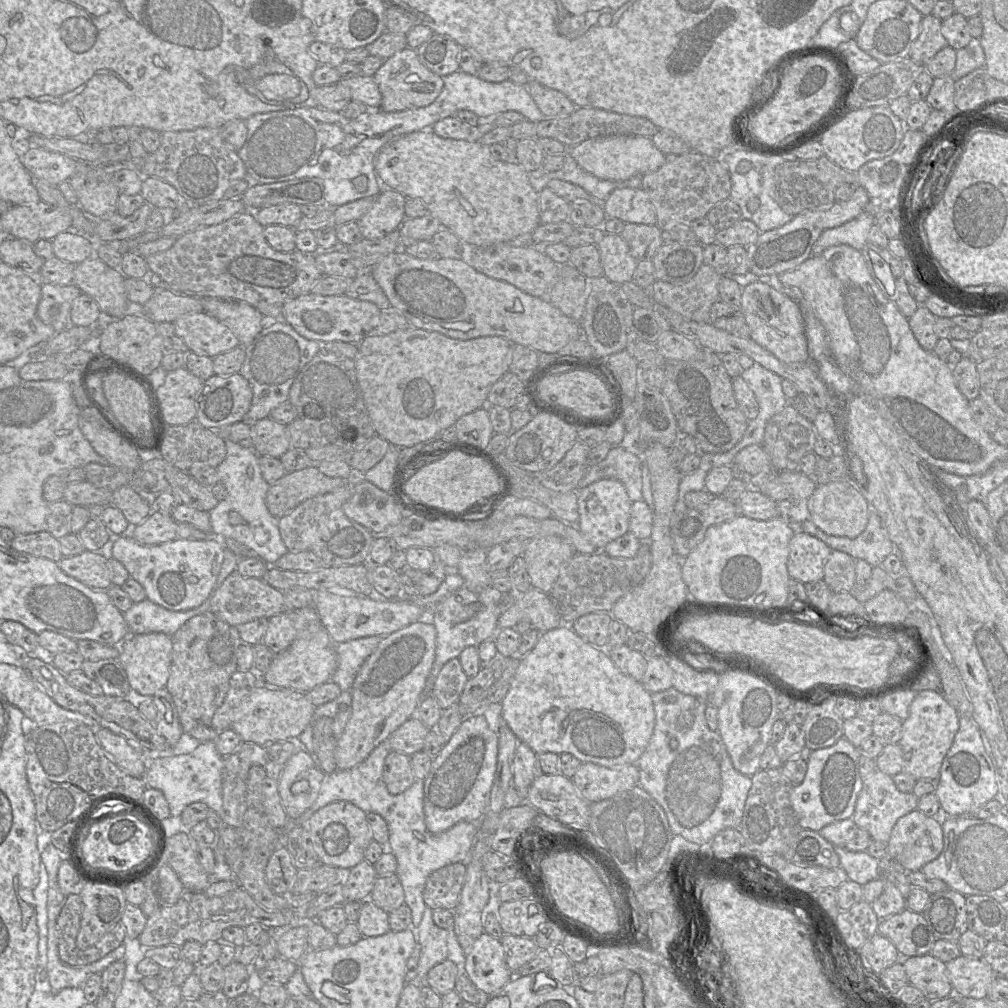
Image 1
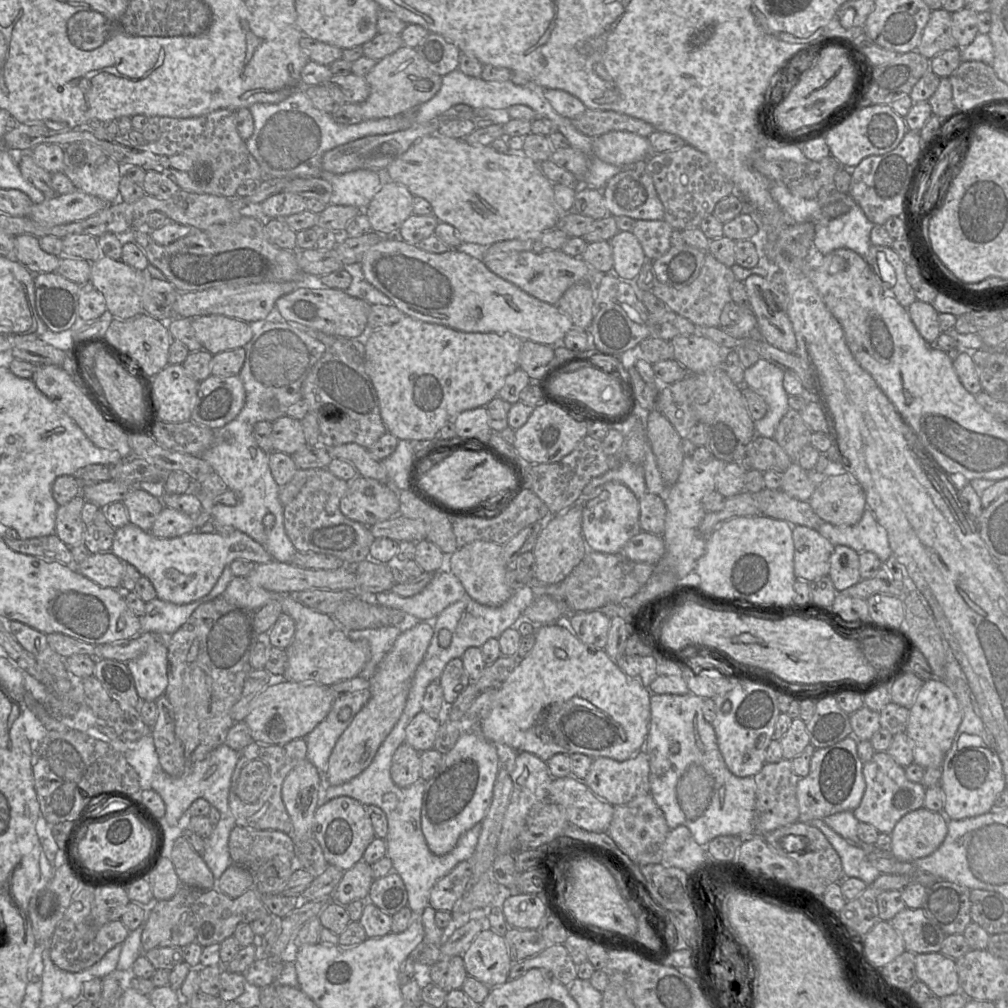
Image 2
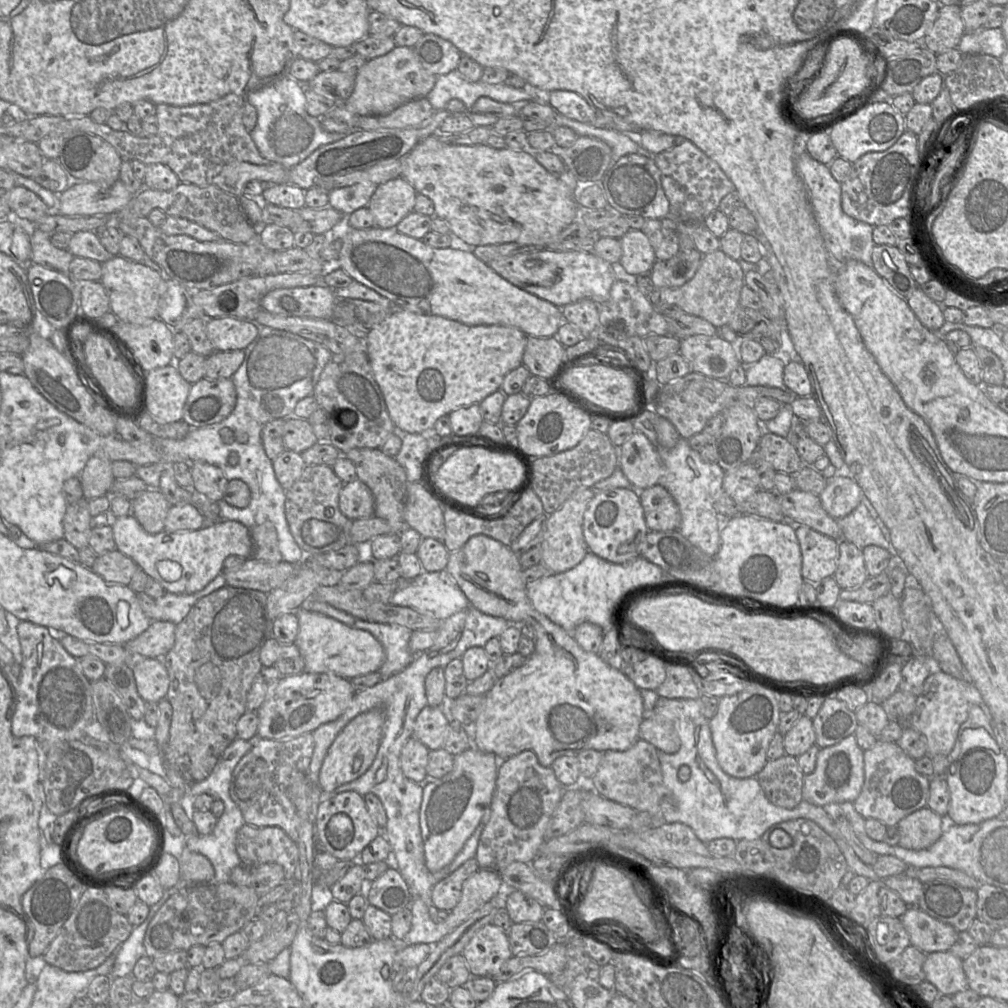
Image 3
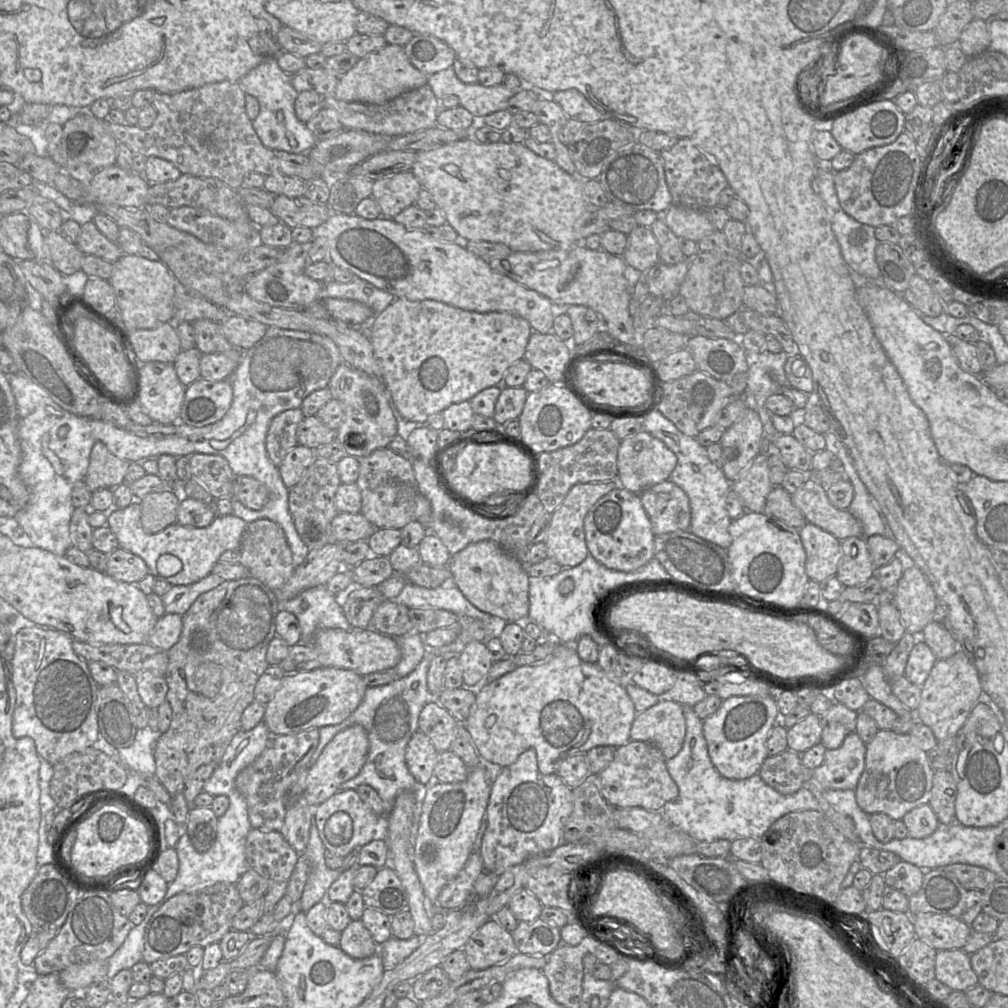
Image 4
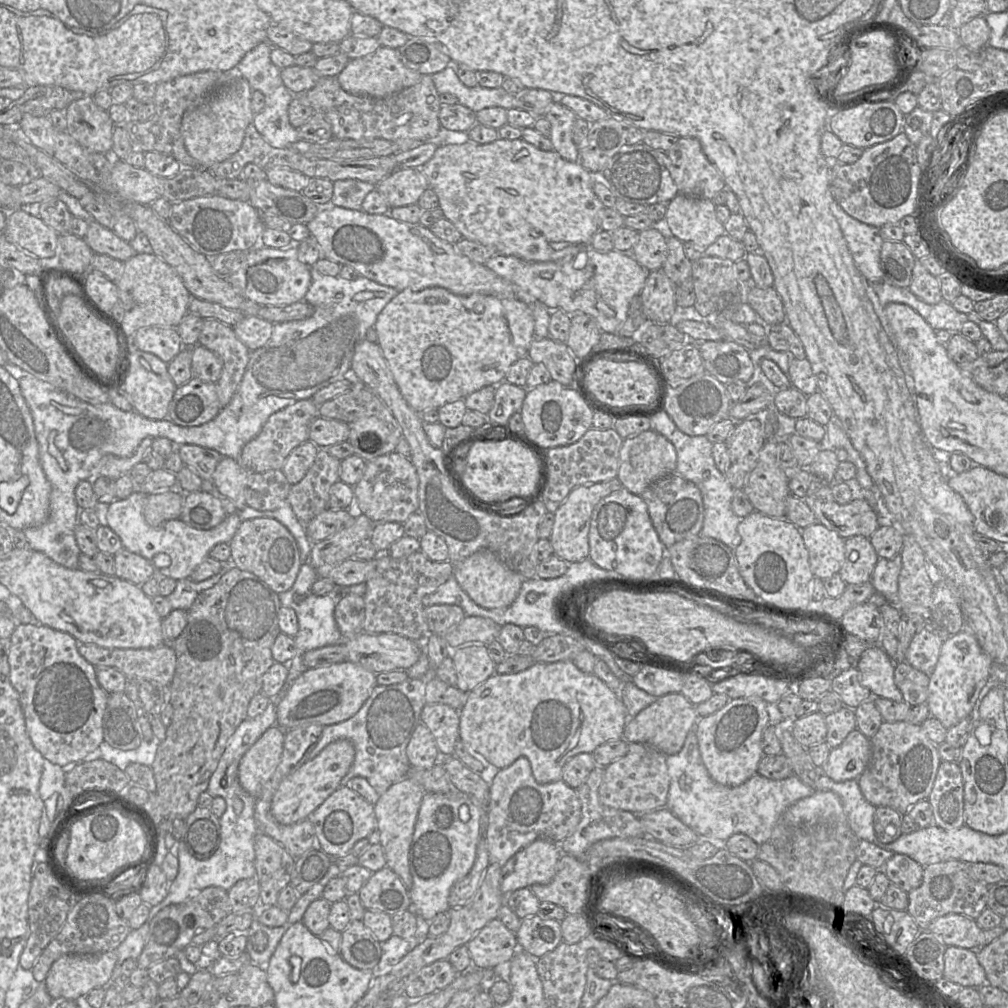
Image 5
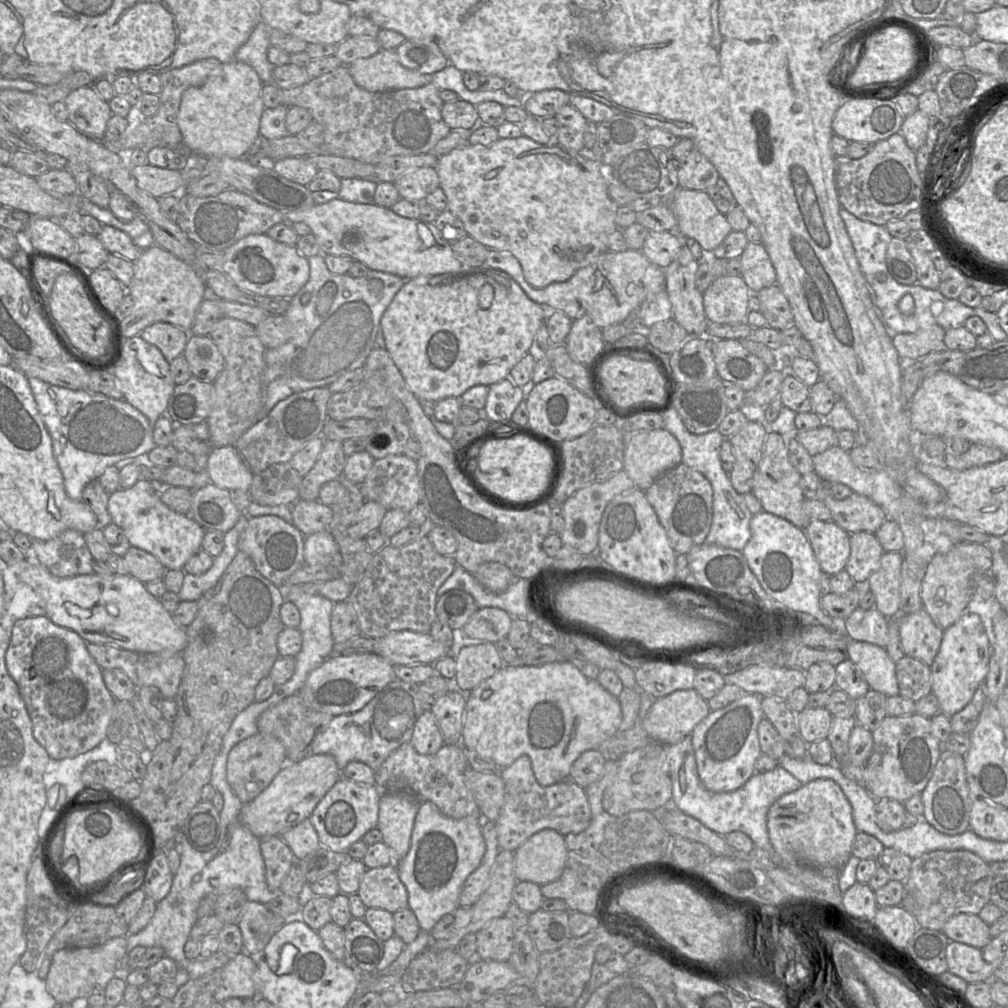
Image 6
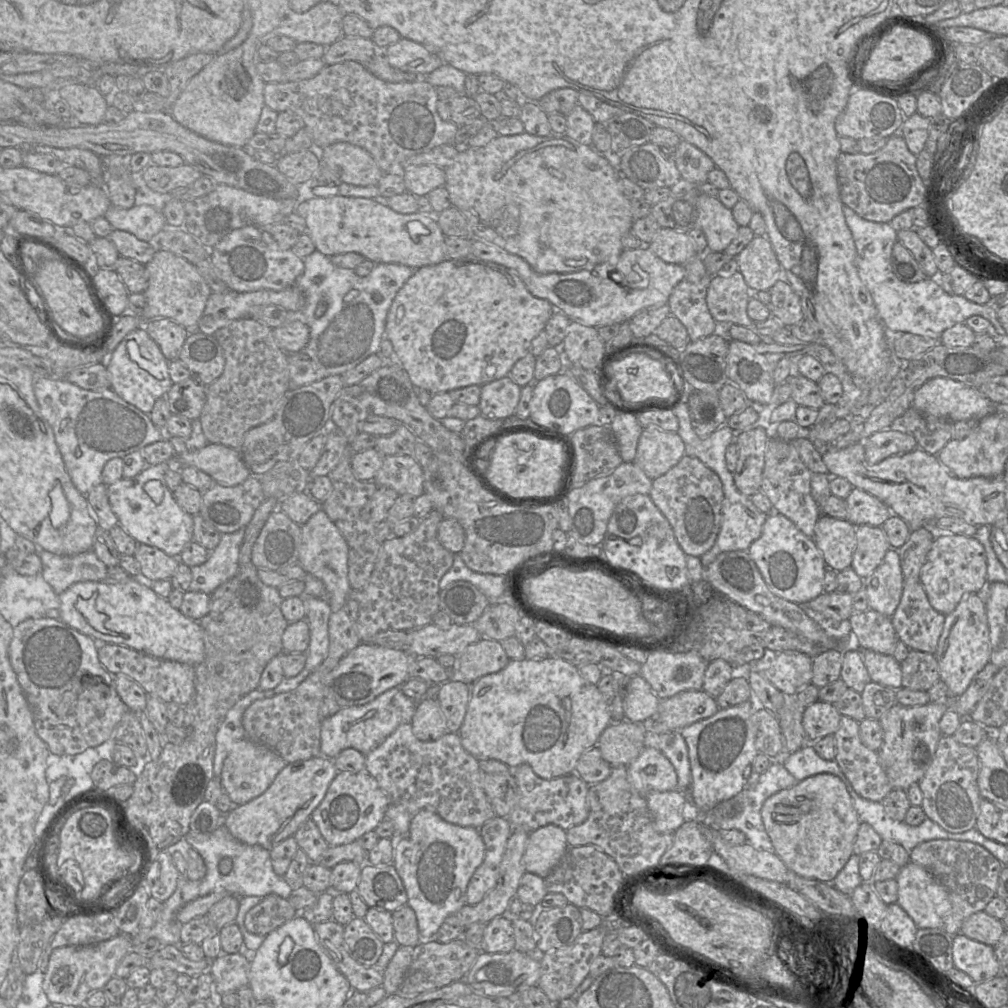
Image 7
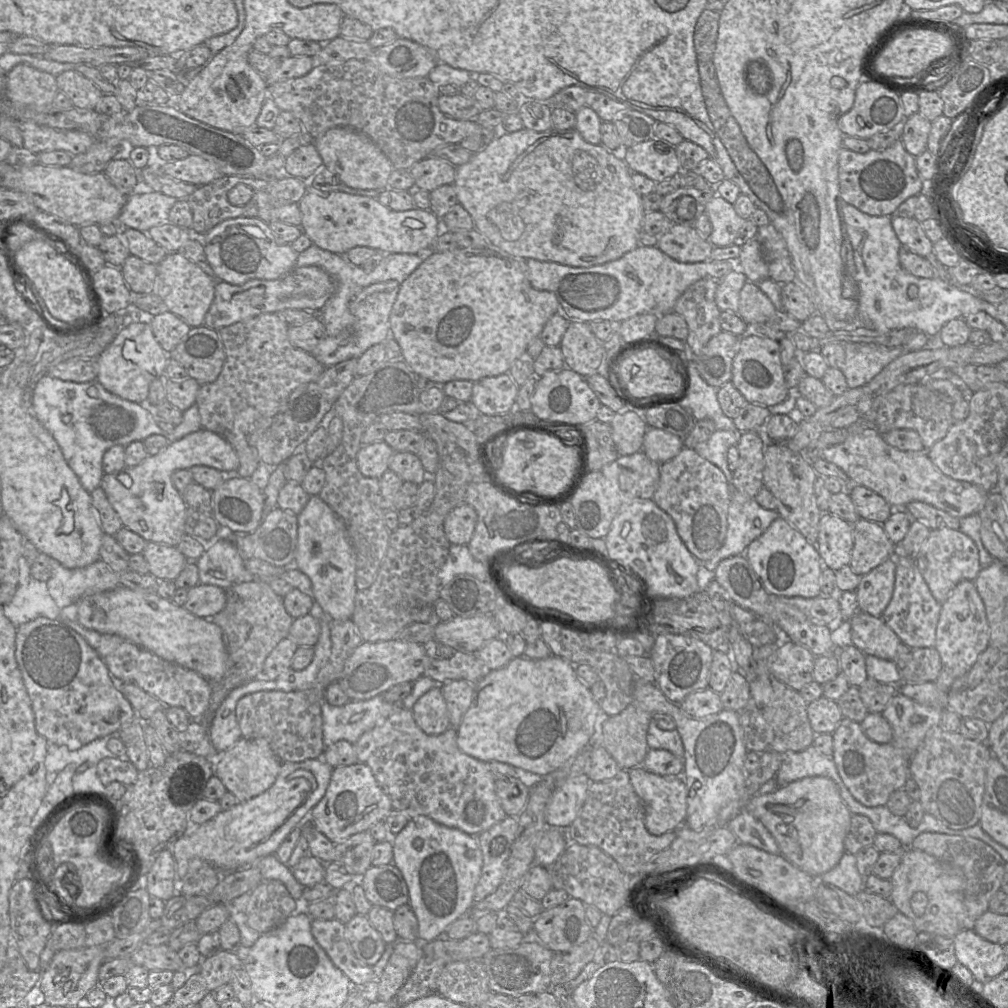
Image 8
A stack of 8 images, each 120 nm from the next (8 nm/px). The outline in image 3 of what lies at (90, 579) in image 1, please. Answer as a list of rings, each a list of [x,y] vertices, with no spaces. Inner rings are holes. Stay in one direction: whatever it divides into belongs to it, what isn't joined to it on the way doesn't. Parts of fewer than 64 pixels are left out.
[[[117,549],[97,555],[91,569],[108,583],[128,585],[138,565]]]

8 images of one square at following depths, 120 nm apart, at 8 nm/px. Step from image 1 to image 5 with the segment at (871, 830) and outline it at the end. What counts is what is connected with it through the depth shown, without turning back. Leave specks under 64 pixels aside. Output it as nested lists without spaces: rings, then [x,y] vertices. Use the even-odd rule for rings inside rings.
[[[883,721],[870,742],[870,761],[857,779],[860,790],[869,803],[874,807],[892,808],[903,815],[915,803],[929,797],[942,761],[938,745],[928,738],[921,725],[907,721]]]

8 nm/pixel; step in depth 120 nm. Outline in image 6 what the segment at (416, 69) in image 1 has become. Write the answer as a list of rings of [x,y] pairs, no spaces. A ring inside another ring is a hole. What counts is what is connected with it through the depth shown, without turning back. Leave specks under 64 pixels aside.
[[[386,49],[353,61],[348,69],[354,82],[370,92],[420,87],[430,83],[432,75],[414,72],[402,66],[396,52]]]

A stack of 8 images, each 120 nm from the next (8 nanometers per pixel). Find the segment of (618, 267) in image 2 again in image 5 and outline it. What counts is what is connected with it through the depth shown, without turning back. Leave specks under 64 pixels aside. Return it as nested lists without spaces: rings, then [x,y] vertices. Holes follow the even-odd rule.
[[[664,217],[660,223],[656,223],[656,226],[639,232],[638,241],[629,253],[647,270],[659,270],[666,261],[667,237],[671,235]]]

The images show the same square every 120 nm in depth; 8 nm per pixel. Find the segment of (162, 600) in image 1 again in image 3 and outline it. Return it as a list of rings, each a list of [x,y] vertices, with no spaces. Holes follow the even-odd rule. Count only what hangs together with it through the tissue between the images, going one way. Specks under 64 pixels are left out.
[[[132,514],[123,517],[113,518],[112,530],[116,549],[131,558],[139,568],[148,576],[159,582],[166,592],[175,594],[192,594],[202,590],[224,569],[224,560],[230,555],[238,555],[244,558],[252,556],[252,539],[250,529],[238,521],[225,520],[215,523],[210,527],[202,527],[191,531],[167,532],[157,534],[147,533]],[[161,560],[172,560],[182,567],[181,577],[176,581],[165,580],[158,572],[158,563]]]

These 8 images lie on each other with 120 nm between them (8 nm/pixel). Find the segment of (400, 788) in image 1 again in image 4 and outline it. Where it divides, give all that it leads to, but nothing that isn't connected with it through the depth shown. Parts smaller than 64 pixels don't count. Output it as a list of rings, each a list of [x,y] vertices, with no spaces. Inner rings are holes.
[[[417,730],[407,744],[405,761],[419,786],[428,786],[434,781],[437,758],[438,751],[430,738]]]

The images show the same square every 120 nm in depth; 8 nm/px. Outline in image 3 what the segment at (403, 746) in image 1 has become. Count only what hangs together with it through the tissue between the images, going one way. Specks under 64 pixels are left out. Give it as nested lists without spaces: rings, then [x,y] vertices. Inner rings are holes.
[[[427,705],[418,714],[413,728],[413,736],[430,751],[443,747],[450,716],[444,707]]]

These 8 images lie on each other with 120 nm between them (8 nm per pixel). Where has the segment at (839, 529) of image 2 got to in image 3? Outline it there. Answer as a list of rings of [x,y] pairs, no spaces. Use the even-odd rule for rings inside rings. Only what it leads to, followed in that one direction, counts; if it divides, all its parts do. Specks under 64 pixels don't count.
[[[862,502],[849,515],[837,519],[837,523],[842,533],[841,540],[851,542],[861,550],[868,545],[875,545],[896,555],[894,547],[883,536],[882,528],[871,517]]]

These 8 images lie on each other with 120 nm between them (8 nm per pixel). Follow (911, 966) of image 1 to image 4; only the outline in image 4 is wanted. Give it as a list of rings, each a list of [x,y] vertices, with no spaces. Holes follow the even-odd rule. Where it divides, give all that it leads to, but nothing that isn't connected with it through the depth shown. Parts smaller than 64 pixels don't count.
[[[962,949],[938,950],[935,958],[935,978],[952,990],[966,991],[978,985],[970,955]]]

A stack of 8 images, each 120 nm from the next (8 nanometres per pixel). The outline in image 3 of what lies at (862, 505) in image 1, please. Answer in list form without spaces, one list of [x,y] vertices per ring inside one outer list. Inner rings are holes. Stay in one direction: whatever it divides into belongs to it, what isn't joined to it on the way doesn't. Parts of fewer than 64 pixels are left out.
[[[852,477],[827,479],[828,483],[819,494],[823,509],[834,519],[841,519],[853,512],[862,501],[862,489]]]

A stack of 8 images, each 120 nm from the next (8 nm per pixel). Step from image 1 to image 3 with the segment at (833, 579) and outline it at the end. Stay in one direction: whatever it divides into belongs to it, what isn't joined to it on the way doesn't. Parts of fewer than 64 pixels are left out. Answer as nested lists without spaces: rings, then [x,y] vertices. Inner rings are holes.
[[[839,540],[838,550],[834,579],[841,589],[859,587],[868,578],[863,551],[846,540]]]

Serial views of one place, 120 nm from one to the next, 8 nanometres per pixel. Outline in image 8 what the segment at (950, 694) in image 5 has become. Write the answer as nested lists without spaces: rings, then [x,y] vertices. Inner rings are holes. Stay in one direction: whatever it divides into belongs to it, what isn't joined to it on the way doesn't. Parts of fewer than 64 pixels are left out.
[[[963,580],[951,591],[942,604],[936,629],[936,645],[944,669],[952,672],[955,678],[969,672],[978,657],[990,644],[990,627],[984,603],[974,581]]]

